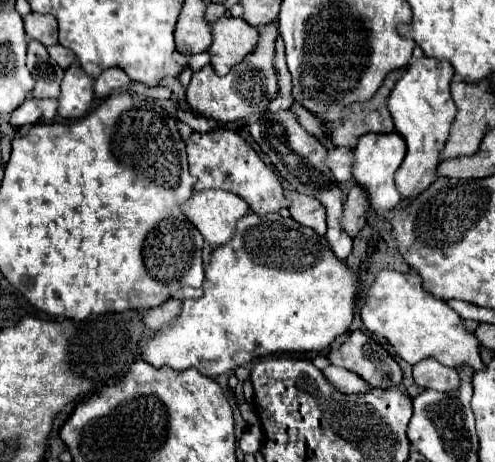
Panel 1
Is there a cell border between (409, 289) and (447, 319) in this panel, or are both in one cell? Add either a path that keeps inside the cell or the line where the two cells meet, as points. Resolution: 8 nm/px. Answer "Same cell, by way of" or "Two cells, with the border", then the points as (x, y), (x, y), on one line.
Same cell, by way of (427, 306)

